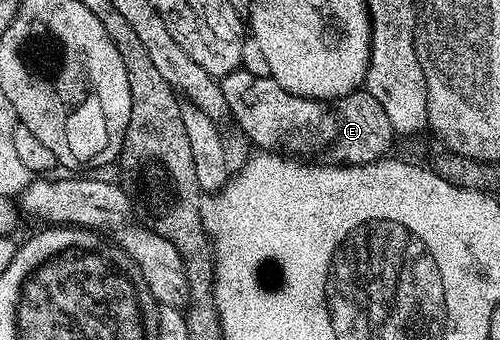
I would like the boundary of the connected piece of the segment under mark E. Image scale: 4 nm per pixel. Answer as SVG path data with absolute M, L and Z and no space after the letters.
M242 67L225 75L221 84L228 114L233 121L235 117L236 123L255 147L263 151L275 151L282 147L299 155L311 152L312 158L327 163L367 165L370 161L386 158L391 140L397 137L389 123L389 115L385 115L385 107L381 107L381 103L377 103L377 99L366 91L330 99L301 97L281 87L272 77L254 77Z

